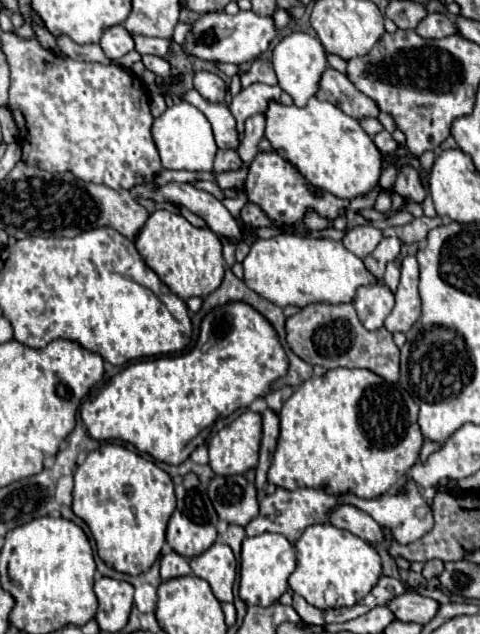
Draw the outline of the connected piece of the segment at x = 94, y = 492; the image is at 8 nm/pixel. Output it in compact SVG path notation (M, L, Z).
M105 443L99 449L87 453L85 461L73 473L75 489L73 489L73 513L81 517L97 543L97 555L111 567L127 575L145 573L161 553L165 543L167 521L175 509L175 491L171 477L159 469L153 461L141 457L135 451L129 451L123 445Z

